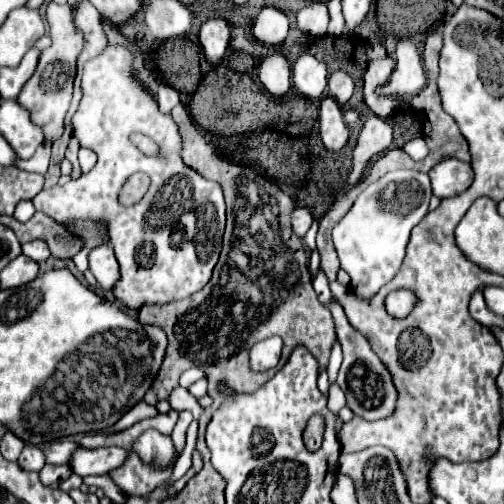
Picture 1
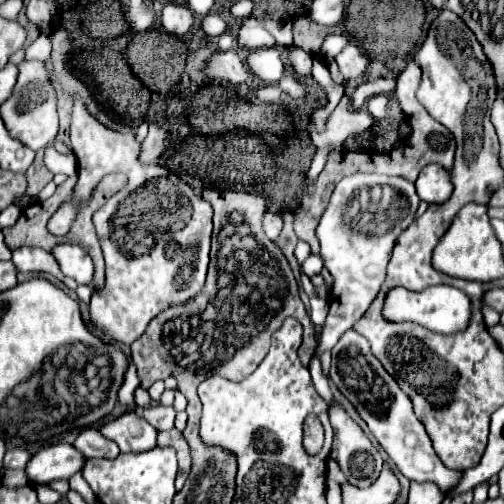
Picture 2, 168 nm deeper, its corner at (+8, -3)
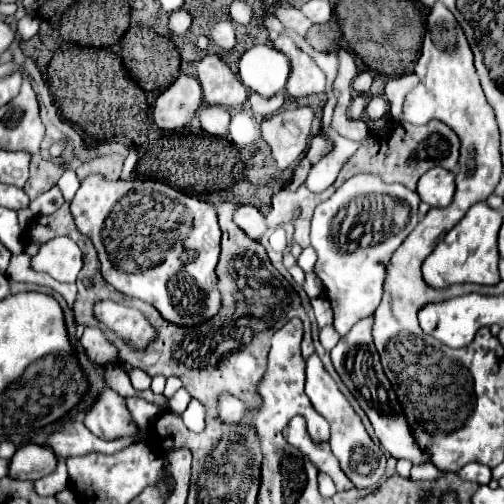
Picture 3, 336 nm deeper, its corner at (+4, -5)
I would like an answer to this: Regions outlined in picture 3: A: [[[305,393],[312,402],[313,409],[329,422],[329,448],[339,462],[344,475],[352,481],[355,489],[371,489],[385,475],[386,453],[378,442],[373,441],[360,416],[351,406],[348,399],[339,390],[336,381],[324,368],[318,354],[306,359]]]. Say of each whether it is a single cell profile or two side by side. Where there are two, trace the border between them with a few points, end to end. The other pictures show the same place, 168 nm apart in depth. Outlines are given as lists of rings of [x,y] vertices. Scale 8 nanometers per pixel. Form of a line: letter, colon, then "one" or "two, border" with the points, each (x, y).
A: one

